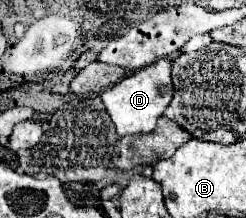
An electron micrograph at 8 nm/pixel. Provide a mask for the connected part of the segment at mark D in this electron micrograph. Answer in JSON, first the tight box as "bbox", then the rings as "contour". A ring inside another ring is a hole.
{"bbox":[101,59,173,135],"contour":[[[159,59],[153,65],[147,65],[145,69],[139,69],[137,73],[125,77],[117,85],[105,89],[101,93],[101,101],[105,103],[115,127],[117,135],[135,135],[135,133],[145,133],[153,131],[157,125],[157,119],[163,115],[165,107],[173,99],[173,81],[171,81],[171,61]]]}

